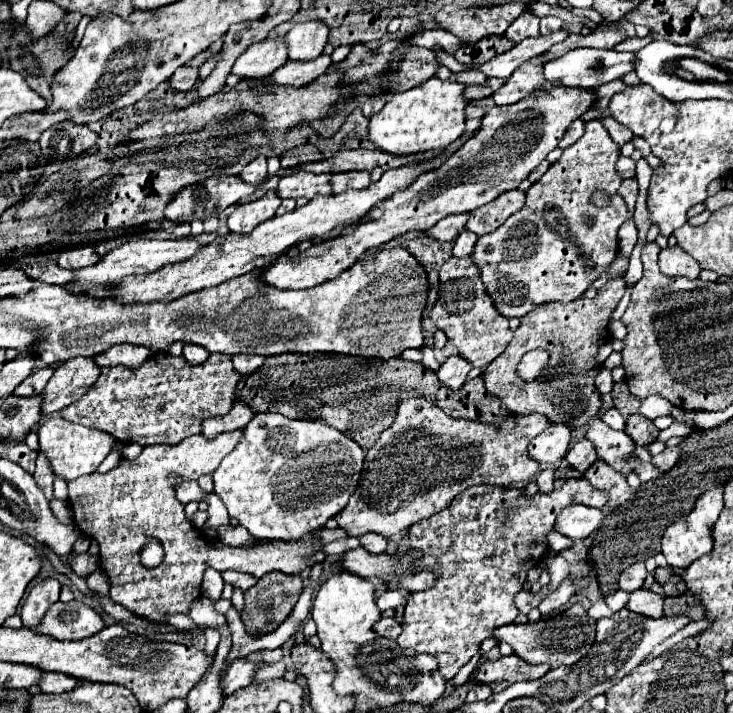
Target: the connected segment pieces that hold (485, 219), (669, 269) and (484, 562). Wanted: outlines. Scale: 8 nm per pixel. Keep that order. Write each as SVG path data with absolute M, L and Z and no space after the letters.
M509 190L509 192L501 194L501 198L495 198L493 202L473 210L469 216L467 228L471 232L475 232L477 236L489 234L497 226L501 226L501 222L505 222L505 218L509 218L513 212L517 212L523 206L523 202L525 202L525 192Z
M679 246L673 248L663 248L659 254L659 268L667 276L687 276L695 280L699 276L699 262L689 256L685 250Z
M569 478L565 480L561 490L553 494L535 494L533 498L525 498L517 488L497 490L497 486L471 486L461 492L453 502L433 514L427 520L421 520L409 528L409 534L397 546L399 554L405 550L421 550L425 558L415 566L419 570L437 572L437 582L433 588L415 592L413 598L405 606L403 614L403 632L397 636L399 648L409 648L415 652L433 654L439 660L439 670L445 680L451 680L461 664L467 664L473 654L479 652L479 646L485 638L491 638L491 630L503 624L511 624L517 616L517 608L513 604L513 596L521 590L523 580L527 578L527 570L537 562L537 546L547 546L547 532L553 530L553 522L557 510L569 504L587 504L587 506L603 506L607 502L607 492L593 488L585 478Z

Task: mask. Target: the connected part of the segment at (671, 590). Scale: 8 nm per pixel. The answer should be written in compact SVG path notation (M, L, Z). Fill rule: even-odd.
M673 576L671 580L667 580L667 582L663 584L663 588L665 588L667 594L673 594L673 596L685 592L685 584L681 582L681 576Z

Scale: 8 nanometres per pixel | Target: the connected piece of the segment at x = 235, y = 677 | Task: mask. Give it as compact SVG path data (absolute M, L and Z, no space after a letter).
M281 648L277 650L261 650L261 652L253 652L247 658L237 658L233 660L223 676L221 676L221 688L225 690L225 694L233 694L239 688L245 688L251 684L255 670L259 668L259 664L267 664L267 662L279 662L283 658Z

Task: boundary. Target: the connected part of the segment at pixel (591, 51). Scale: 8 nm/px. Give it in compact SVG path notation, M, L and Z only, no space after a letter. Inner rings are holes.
M575 48L563 54L561 58L553 58L545 62L543 74L549 82L561 82L563 86L579 86L579 88L599 88L611 80L619 80L623 74L633 70L633 52L615 52L615 50L597 50L597 48Z

